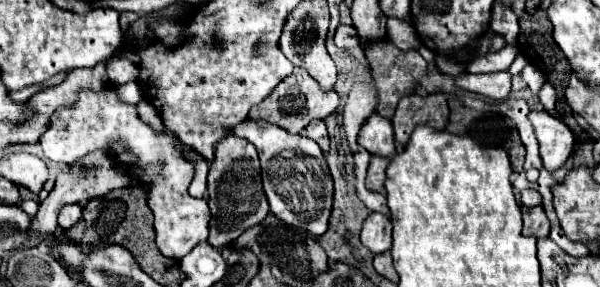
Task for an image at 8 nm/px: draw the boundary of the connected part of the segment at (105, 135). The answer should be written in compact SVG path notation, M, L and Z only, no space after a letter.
M108 85L102 91L82 89L76 103L58 107L40 145L48 159L64 165L74 165L84 155L104 149L120 163L120 167L138 175L138 185L146 189L148 207L154 213L156 245L164 257L180 261L196 247L196 243L206 241L210 207L206 201L188 195L188 185L194 179L194 163L178 151L176 135L168 127L158 131L142 121L136 105L122 101L114 85Z

